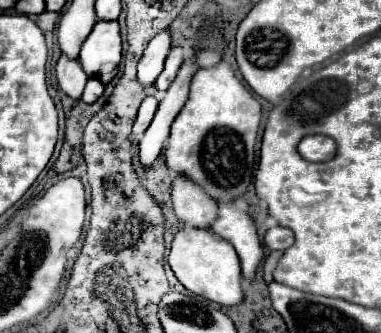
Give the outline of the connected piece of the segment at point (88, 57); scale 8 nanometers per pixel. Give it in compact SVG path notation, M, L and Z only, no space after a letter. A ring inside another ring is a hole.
M98 21L82 45L80 65L88 77L98 77L108 85L116 77L122 59L122 39L118 21Z

